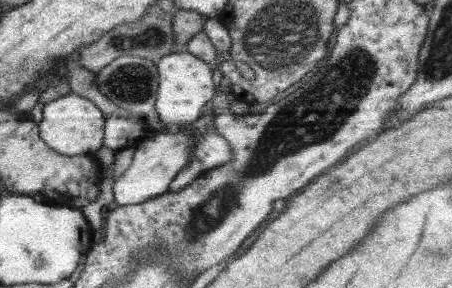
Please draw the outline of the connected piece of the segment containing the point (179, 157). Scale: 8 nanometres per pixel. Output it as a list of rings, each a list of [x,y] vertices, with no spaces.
[[[163,129],[159,134],[146,139],[134,150],[133,160],[129,169],[121,176],[117,176],[113,184],[114,205],[135,205],[148,201],[171,189],[180,171],[187,165],[193,153],[194,135],[170,135]]]

